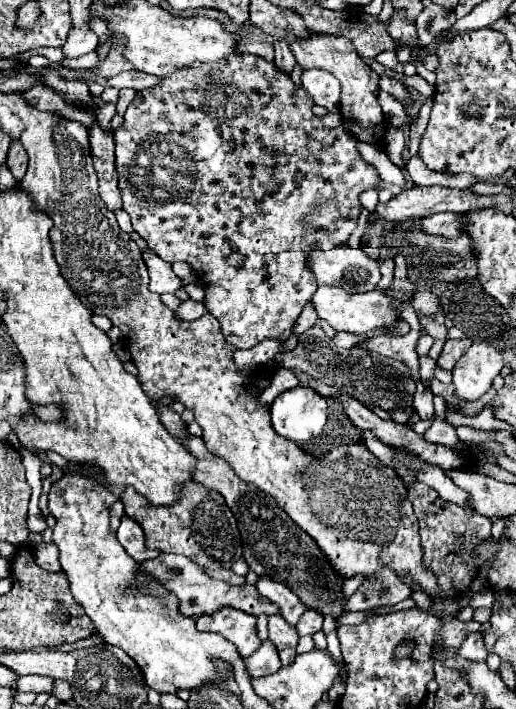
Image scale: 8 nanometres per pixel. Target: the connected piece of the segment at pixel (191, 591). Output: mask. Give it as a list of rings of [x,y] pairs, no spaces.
[[[161,553],[159,557],[141,563],[141,571],[145,571],[149,577],[153,577],[161,585],[165,585],[165,589],[169,589],[179,599],[179,609],[187,617],[203,615],[203,613],[215,613],[217,609],[223,609],[223,607],[241,609],[241,611],[251,613],[255,617],[261,613],[265,613],[265,615],[277,615],[279,613],[277,605],[273,605],[267,597],[261,597],[253,585],[233,587],[233,585],[227,585],[225,581],[217,581],[217,579],[209,577],[199,565],[195,565],[191,559],[187,559],[183,555],[163,555]]]

